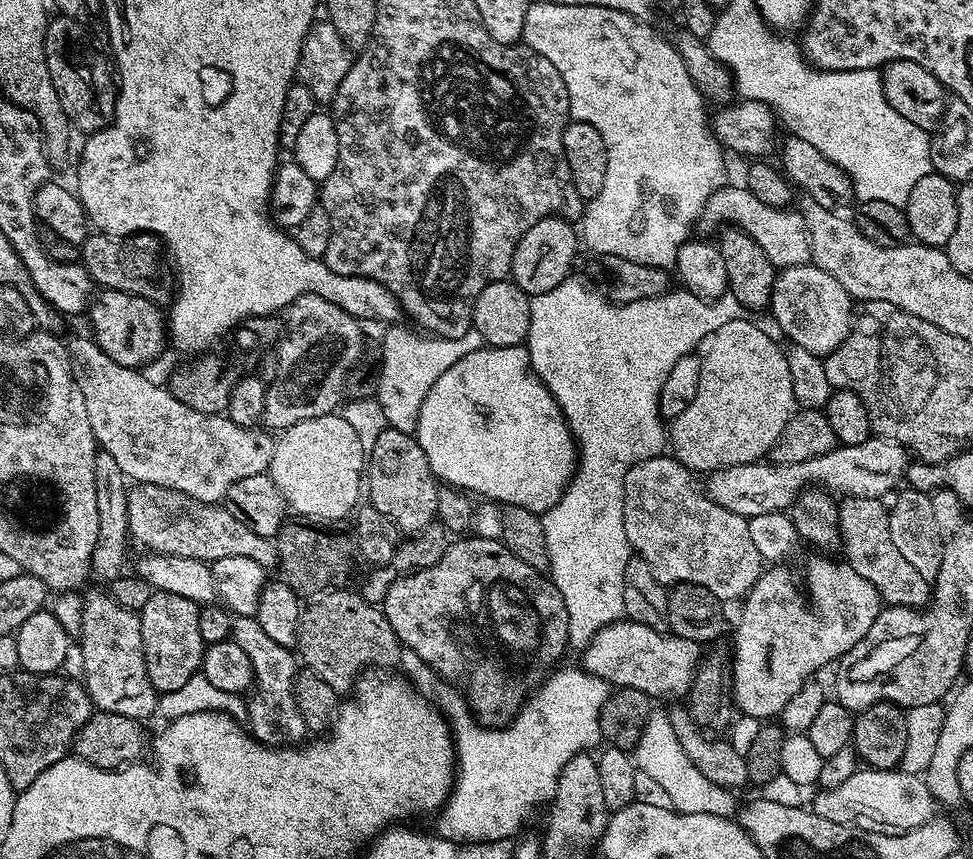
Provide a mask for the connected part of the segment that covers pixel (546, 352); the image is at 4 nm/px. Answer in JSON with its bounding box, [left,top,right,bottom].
[526,278,744,484]

